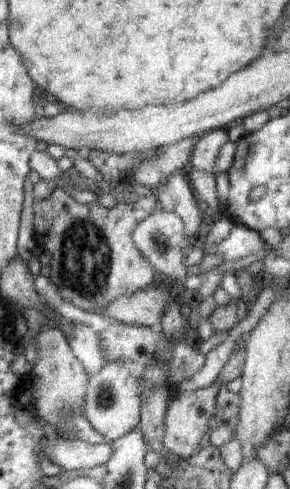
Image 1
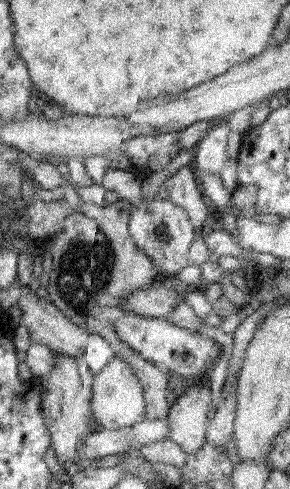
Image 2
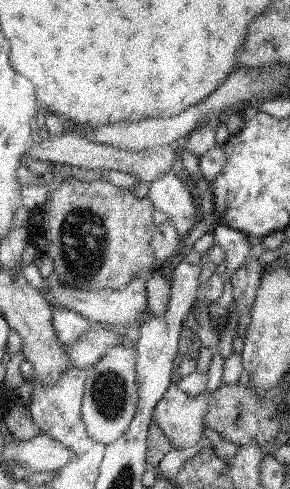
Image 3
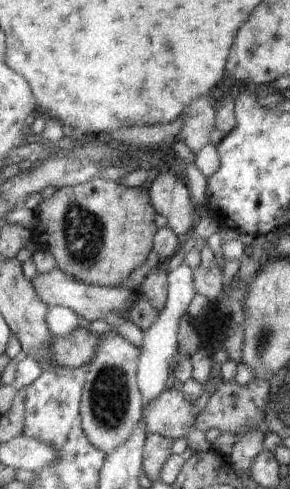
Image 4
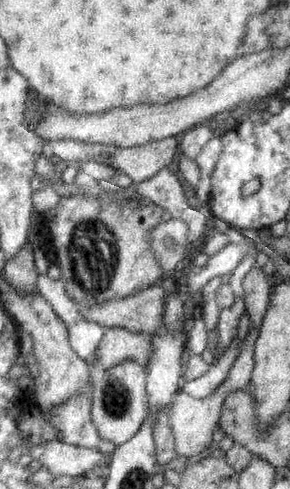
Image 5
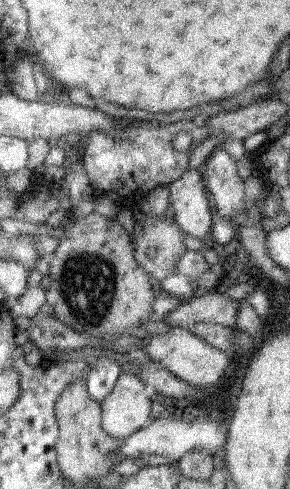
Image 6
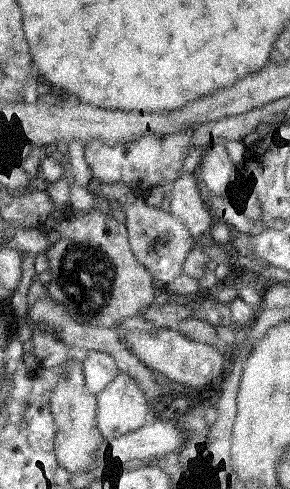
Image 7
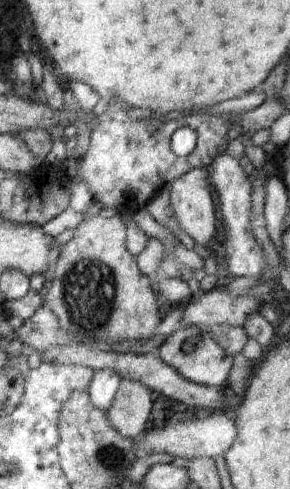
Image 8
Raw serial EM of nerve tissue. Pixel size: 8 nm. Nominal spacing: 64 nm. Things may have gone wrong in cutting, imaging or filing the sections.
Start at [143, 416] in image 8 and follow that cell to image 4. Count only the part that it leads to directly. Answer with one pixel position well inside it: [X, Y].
[111, 406]

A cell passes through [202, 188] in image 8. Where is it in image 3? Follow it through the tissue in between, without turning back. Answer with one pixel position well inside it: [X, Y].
[169, 194]

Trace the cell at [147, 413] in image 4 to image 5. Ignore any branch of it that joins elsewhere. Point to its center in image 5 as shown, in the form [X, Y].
[193, 422]

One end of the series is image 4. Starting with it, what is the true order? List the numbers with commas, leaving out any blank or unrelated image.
4, 3, 5, 1, 2, 7, 6, 8

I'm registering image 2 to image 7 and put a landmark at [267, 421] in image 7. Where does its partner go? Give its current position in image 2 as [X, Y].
[268, 412]

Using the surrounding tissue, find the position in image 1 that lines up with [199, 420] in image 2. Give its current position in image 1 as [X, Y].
[198, 429]

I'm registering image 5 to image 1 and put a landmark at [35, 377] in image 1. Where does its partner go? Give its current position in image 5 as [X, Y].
[43, 382]

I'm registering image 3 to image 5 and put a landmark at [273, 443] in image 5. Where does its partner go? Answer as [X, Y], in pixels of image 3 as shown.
[265, 438]

